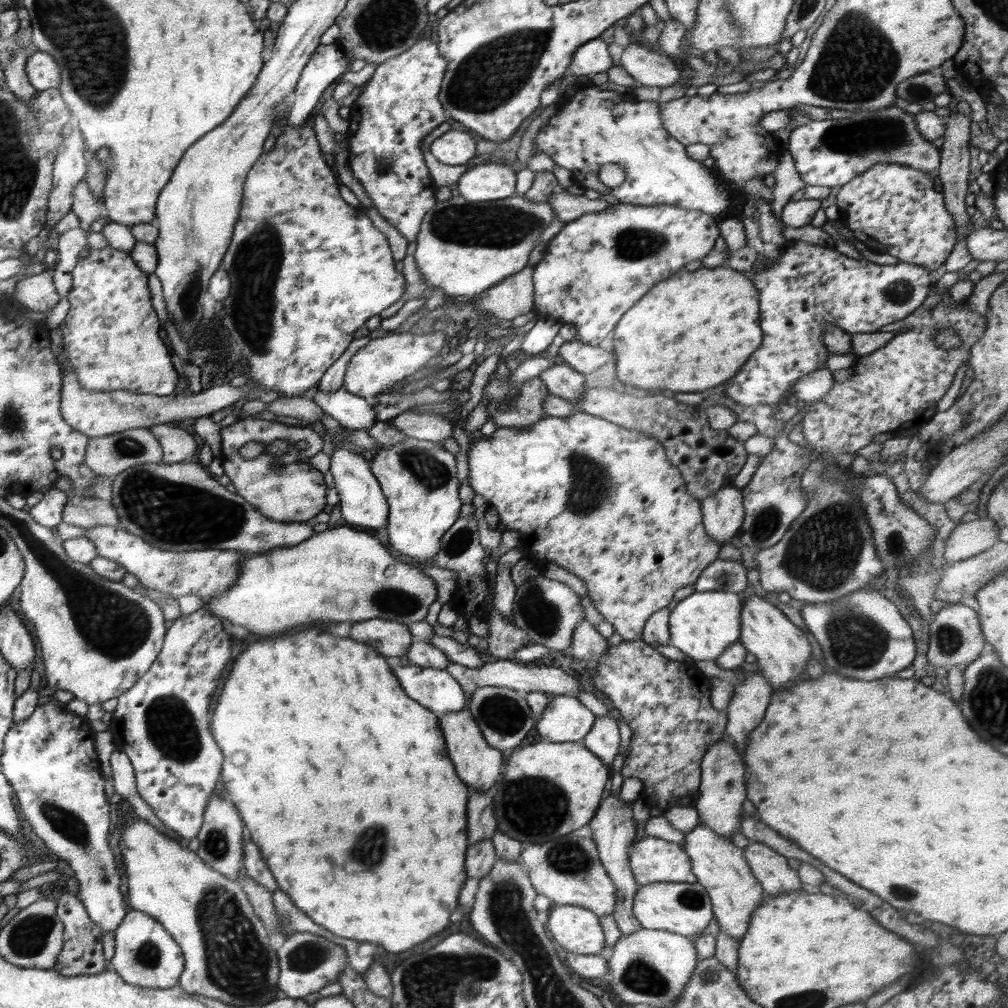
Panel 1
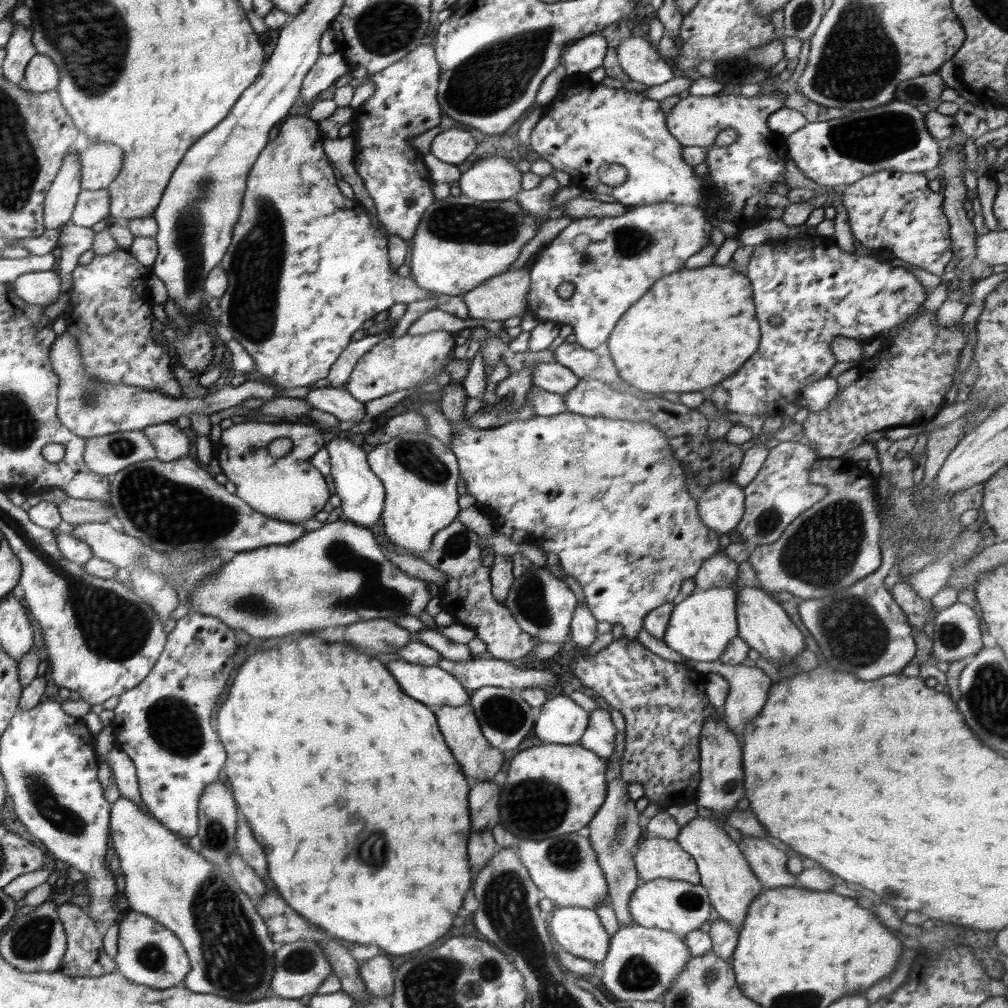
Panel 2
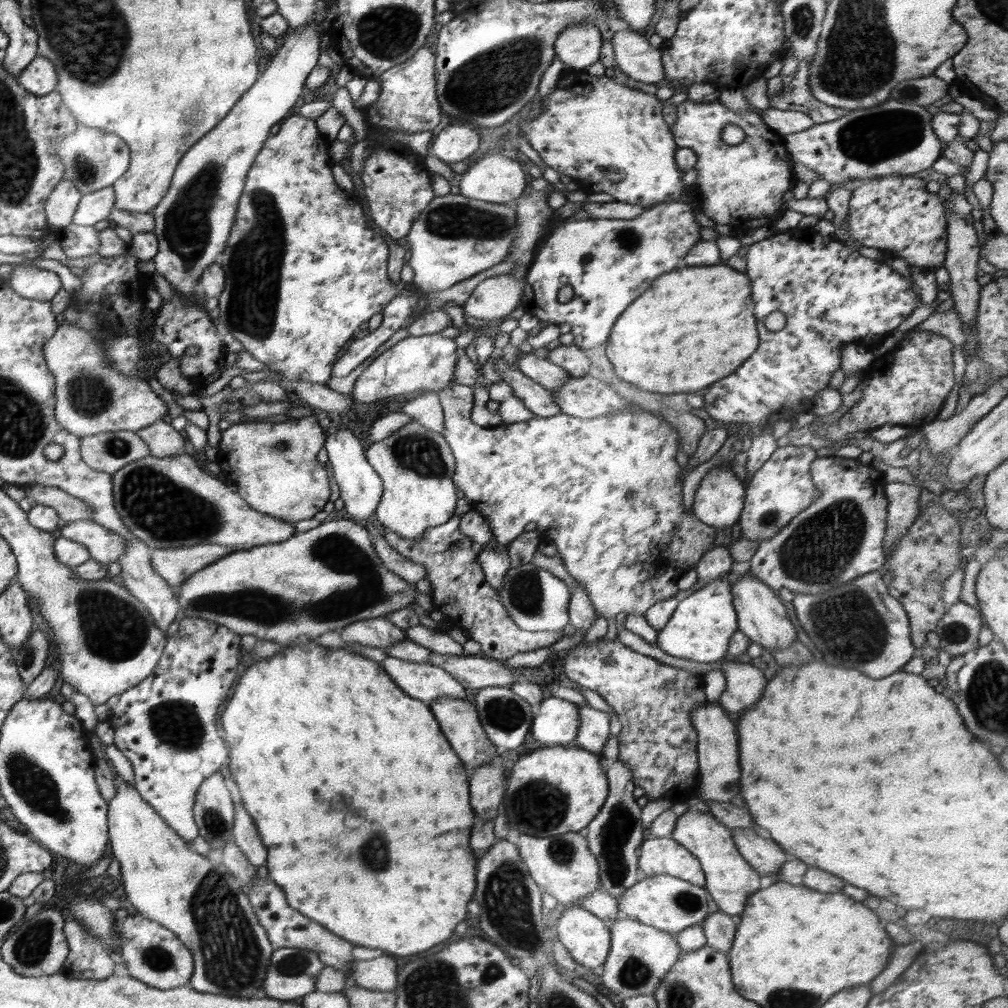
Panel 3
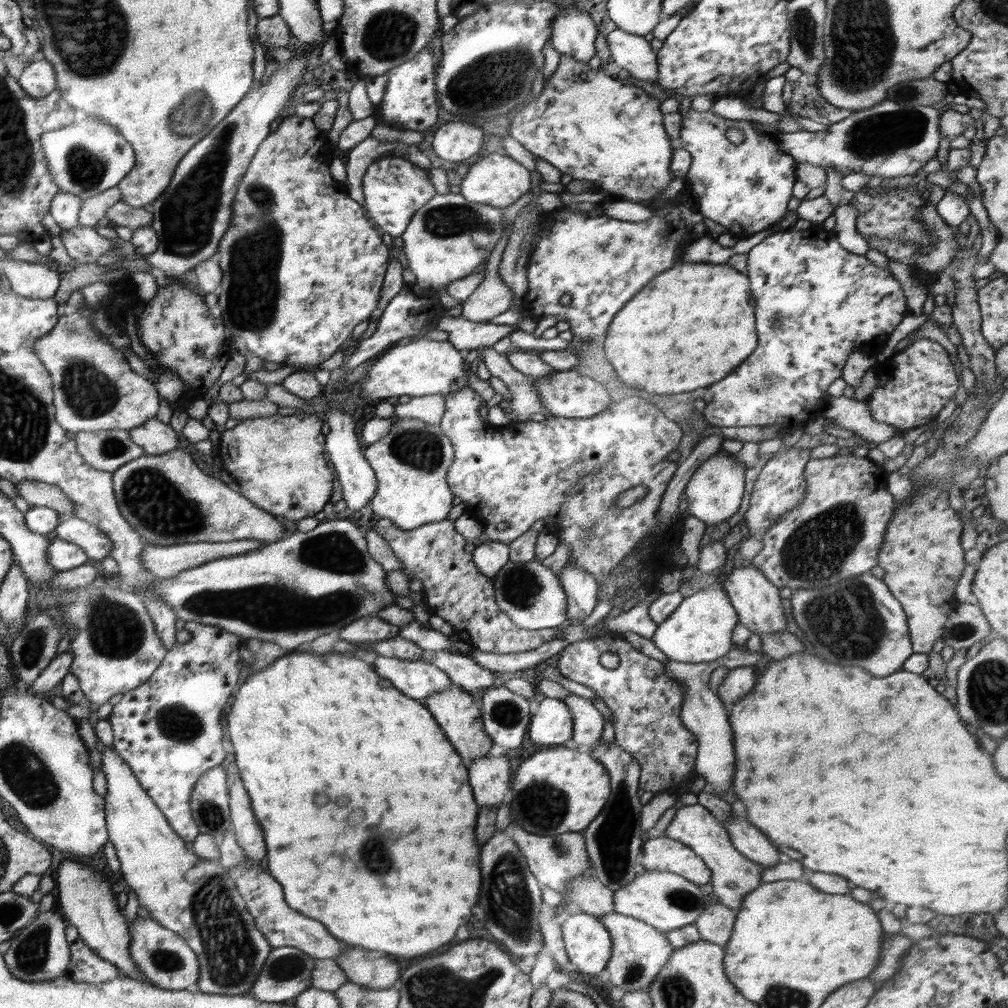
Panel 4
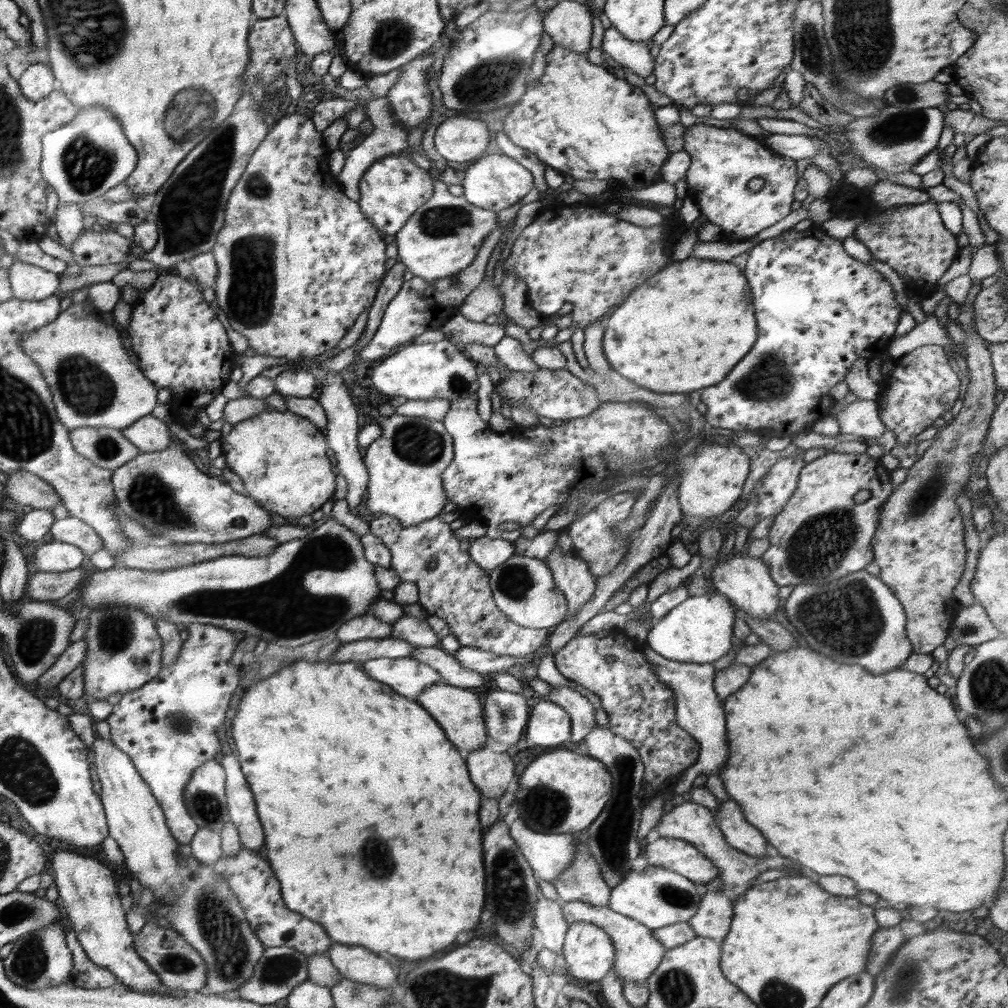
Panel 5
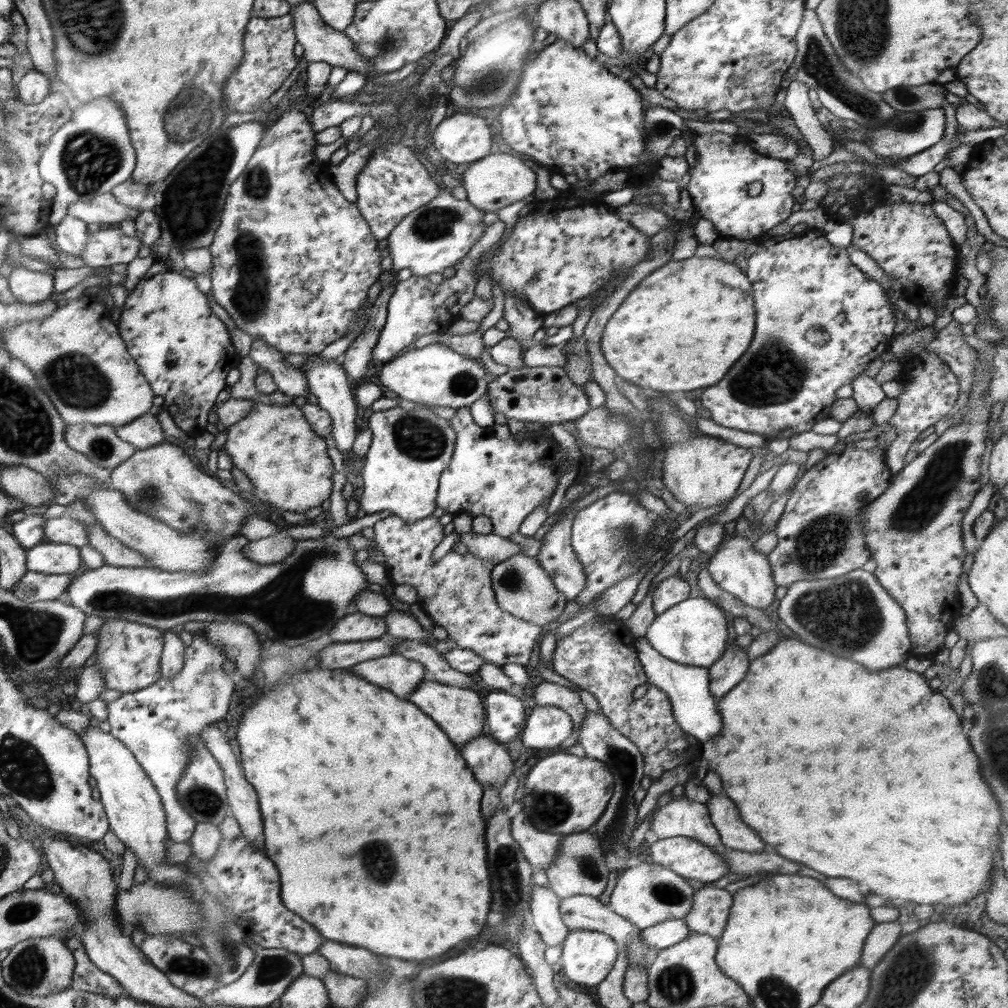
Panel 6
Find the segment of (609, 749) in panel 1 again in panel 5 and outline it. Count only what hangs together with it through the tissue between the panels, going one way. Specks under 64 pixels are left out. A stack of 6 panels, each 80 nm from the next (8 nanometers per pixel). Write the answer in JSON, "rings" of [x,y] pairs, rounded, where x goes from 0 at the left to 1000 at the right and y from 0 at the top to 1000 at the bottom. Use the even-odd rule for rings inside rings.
{"rings":[[[550,682],[542,690],[538,690],[550,698],[560,702],[566,711],[566,731],[559,740],[568,742],[577,737],[585,727],[590,717],[590,702],[583,693],[565,682]]]}

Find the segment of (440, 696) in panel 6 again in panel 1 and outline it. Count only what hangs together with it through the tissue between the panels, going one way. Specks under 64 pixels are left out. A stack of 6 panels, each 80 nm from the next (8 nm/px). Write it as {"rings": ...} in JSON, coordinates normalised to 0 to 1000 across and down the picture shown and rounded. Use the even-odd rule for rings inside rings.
{"rings":[[[464,702],[451,707],[442,707],[435,711],[435,717],[440,728],[440,734],[446,754],[452,760],[454,770],[462,780],[466,780],[468,786],[487,786],[493,778],[496,768],[496,760],[500,756],[499,745],[486,740],[472,715],[468,712]]]}

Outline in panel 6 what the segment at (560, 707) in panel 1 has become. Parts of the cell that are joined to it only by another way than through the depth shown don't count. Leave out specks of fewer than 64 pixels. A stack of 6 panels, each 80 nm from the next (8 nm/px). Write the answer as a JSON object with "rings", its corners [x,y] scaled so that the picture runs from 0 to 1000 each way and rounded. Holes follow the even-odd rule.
{"rings":[[[532,700],[522,711],[518,738],[522,742],[554,742],[568,724],[568,714],[561,704],[553,700]]]}

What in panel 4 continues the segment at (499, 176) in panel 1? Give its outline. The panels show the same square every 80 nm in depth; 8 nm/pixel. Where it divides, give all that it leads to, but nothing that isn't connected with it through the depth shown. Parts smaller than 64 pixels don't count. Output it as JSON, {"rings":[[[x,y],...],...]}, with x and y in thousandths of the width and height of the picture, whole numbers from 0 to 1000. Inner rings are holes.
{"rings":[[[484,153],[465,165],[464,171],[458,171],[458,181],[455,185],[457,193],[464,200],[502,207],[526,188],[526,170],[503,153]]]}

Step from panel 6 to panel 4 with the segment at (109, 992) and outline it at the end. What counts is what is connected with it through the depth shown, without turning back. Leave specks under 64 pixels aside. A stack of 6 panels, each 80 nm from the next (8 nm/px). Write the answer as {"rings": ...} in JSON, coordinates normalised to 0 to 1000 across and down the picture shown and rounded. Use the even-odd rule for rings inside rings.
{"rings":[[[66,918],[64,930],[68,937],[69,955],[62,968],[71,974],[89,976],[107,974],[116,969],[118,962],[85,939],[74,919]]]}

